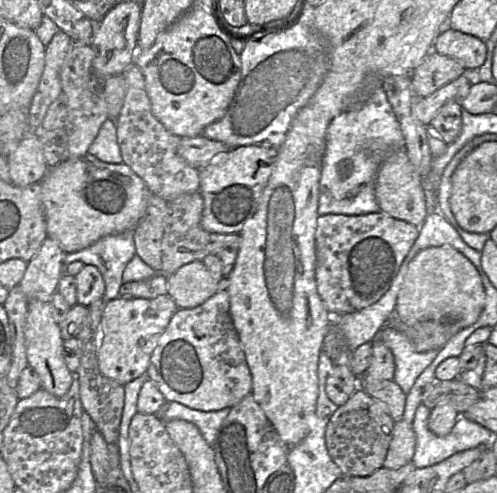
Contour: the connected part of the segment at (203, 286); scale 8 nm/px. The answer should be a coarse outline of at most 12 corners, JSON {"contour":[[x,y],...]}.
{"contour":[[202,261],[167,277],[178,309],[206,302],[222,287]]}

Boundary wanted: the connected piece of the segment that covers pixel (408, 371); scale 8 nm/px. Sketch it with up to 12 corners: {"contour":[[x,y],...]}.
{"contour":[[389,325],[374,340],[395,359],[395,381],[408,394],[439,350],[418,352]]}

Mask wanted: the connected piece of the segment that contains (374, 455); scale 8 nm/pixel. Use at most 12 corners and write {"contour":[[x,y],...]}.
{"contour":[[362,388],[327,424],[343,476],[383,467],[394,423]]}

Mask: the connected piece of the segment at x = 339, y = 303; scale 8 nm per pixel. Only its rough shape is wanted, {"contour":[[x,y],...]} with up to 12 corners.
{"contour":[[319,215],[317,292],[332,317],[376,303],[420,227]]}

